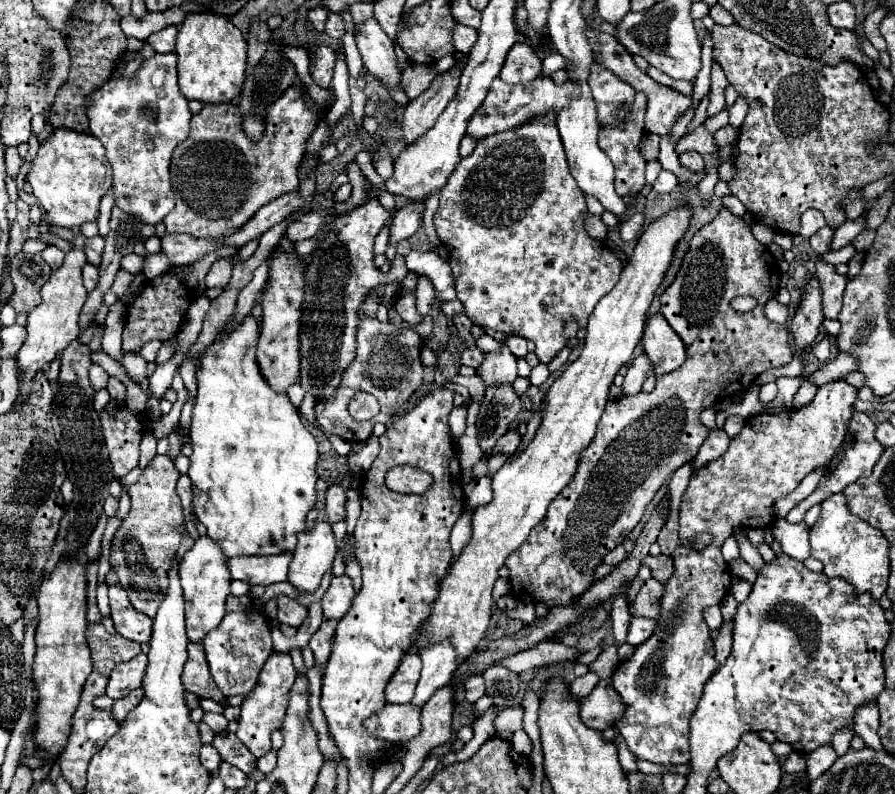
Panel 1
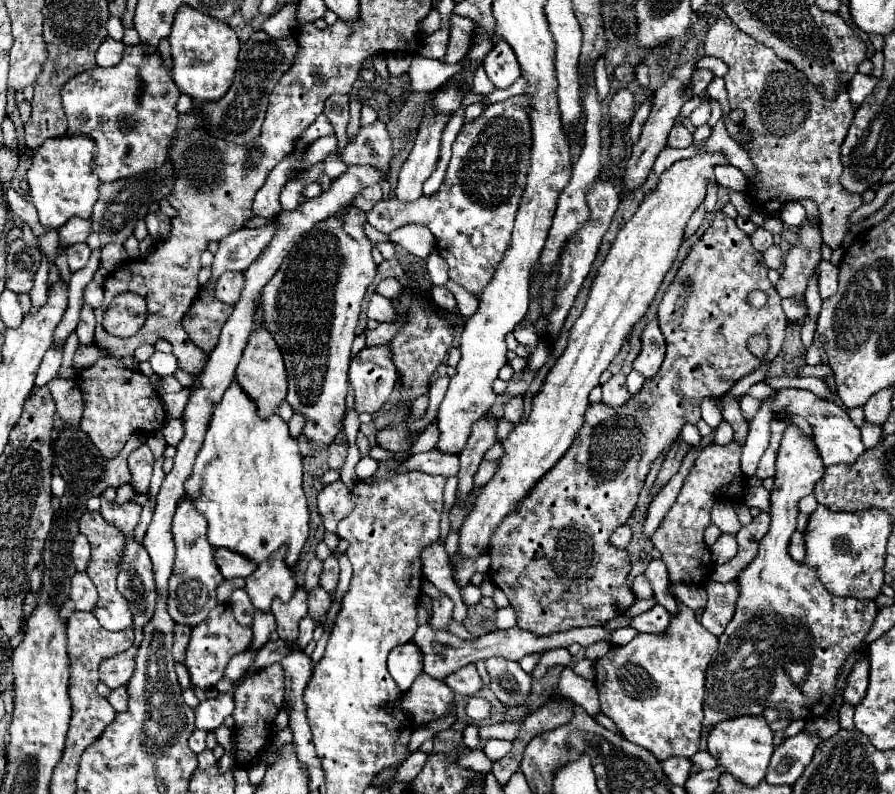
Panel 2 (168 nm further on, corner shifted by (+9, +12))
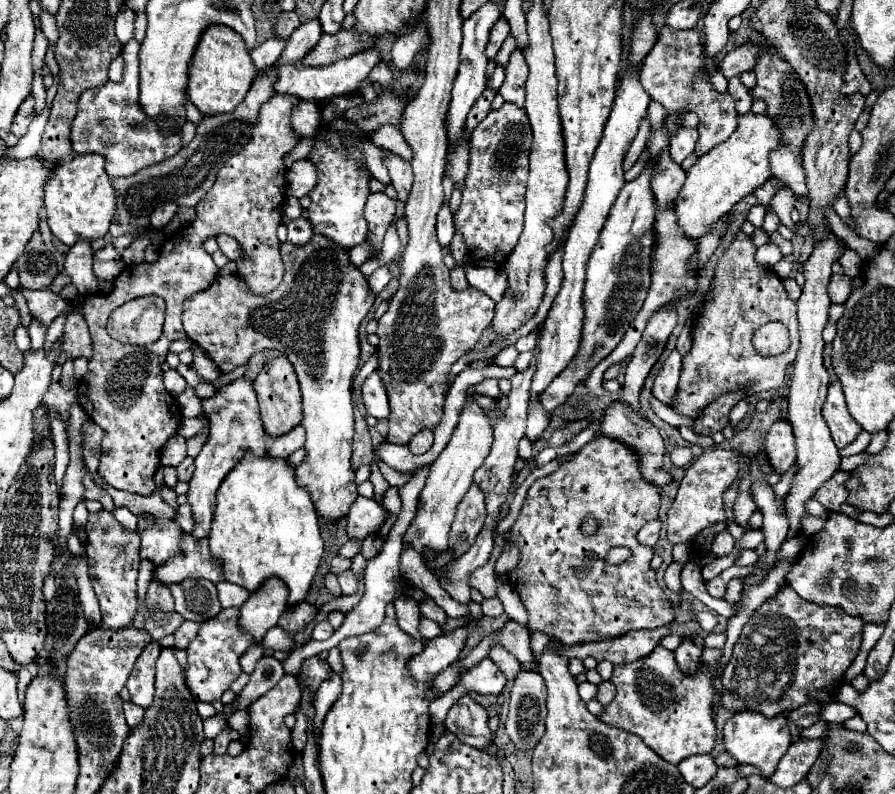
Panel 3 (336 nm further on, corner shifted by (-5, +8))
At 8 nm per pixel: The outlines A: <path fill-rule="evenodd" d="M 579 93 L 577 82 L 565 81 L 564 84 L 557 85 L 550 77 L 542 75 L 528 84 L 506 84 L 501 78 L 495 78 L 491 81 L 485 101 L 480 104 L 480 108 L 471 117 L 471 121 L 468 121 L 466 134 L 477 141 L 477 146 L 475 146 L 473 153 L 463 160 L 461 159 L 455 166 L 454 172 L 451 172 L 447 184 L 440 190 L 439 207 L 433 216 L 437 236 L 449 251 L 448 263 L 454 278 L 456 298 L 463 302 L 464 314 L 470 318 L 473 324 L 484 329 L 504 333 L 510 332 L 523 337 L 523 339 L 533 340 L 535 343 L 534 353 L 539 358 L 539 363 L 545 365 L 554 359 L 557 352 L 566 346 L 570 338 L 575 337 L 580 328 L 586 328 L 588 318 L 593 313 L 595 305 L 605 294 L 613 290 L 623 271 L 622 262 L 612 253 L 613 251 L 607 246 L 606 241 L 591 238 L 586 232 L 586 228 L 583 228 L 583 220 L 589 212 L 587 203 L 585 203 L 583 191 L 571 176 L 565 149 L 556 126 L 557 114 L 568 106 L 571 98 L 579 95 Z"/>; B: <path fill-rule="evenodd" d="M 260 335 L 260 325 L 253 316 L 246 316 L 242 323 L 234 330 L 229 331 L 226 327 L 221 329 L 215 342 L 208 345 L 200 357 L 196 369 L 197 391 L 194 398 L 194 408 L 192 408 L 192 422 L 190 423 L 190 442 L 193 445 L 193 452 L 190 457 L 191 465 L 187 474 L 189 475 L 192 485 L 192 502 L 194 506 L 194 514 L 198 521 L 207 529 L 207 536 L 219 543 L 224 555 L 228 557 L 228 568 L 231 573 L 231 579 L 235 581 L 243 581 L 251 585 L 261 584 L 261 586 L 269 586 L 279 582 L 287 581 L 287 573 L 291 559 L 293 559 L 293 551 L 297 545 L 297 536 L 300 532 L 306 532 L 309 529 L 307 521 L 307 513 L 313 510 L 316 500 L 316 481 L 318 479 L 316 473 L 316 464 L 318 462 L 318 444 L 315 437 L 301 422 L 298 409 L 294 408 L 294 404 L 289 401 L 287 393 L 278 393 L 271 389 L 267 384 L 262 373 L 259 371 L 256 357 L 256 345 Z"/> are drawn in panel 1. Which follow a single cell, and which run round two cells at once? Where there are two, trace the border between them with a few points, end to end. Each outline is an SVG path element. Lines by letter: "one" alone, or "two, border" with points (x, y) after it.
A: two, border (556, 114), (550, 109), (544, 114), (534, 115), (520, 126), (496, 131), (477, 141)
B: two, border (292, 553), (238, 555), (228, 558)

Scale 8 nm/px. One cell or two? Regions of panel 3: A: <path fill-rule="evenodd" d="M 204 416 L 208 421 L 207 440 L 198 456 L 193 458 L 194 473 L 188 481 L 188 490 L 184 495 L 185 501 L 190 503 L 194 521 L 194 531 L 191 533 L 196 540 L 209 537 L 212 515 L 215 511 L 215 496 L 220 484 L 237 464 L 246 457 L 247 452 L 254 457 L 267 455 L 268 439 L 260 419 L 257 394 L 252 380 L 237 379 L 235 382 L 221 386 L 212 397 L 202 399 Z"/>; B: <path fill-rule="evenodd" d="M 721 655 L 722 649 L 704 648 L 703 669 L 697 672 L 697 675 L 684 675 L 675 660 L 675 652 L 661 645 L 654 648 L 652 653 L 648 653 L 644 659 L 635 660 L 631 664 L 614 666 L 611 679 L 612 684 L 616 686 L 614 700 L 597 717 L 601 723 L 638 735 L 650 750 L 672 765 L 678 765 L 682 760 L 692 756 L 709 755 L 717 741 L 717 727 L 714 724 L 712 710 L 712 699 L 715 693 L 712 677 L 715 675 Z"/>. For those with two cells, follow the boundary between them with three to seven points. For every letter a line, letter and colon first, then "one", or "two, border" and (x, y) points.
A: one
B: one

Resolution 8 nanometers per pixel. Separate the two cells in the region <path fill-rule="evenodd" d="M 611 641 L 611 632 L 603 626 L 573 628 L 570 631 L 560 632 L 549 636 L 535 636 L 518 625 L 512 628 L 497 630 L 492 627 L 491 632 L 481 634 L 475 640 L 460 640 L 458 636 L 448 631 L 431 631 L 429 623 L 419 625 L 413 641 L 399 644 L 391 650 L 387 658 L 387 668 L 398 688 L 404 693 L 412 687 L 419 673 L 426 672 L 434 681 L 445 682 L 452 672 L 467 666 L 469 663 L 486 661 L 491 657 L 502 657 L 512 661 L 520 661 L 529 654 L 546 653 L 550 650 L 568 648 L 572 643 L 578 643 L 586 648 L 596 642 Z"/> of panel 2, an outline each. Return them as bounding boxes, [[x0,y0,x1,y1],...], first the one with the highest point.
[[413,623,611,682],[387,641,423,693]]

